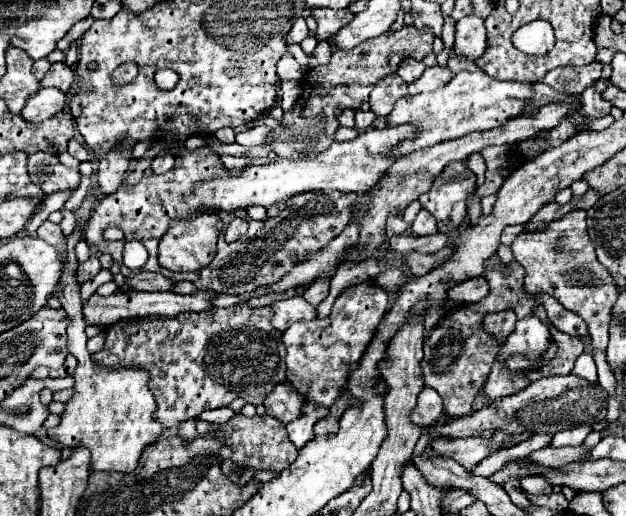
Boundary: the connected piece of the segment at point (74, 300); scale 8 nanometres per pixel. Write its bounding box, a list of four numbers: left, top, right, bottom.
[37,220,165,472]

